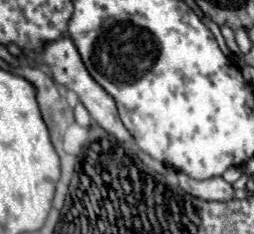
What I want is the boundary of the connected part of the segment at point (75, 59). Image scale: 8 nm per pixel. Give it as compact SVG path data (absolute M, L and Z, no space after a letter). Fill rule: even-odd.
M58 39L58 41L54 41L54 43L48 43L46 49L44 49L44 53L42 53L42 59L44 59L44 63L50 67L50 71L52 71L52 75L54 75L54 81L60 83L60 85L64 85L64 87L68 87L70 91L74 91L74 93L78 95L78 99L84 103L84 107L88 109L88 113L92 115L92 119L94 119L102 129L106 129L106 131L108 131L110 135L114 135L114 137L122 137L124 141L132 141L130 133L126 131L126 127L124 127L122 121L120 121L120 115L118 115L118 109L116 109L114 99L90 77L90 73L86 71L84 63L82 63L82 59L80 59L80 53L78 53L76 45L74 45L70 39Z

